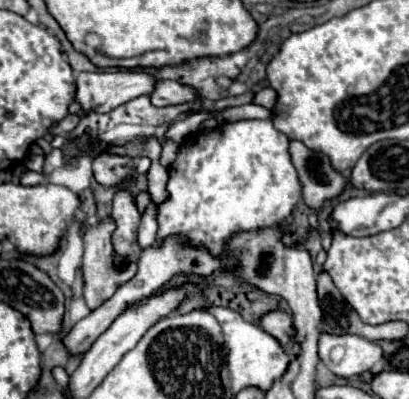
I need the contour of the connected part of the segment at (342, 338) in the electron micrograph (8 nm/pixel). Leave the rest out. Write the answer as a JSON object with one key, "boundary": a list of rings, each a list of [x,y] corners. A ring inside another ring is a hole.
{"boundary":[[[322,333],[318,343],[318,355],[326,367],[337,377],[353,377],[369,371],[381,357],[383,351],[375,341],[363,339],[359,335],[331,335]],[[333,359],[339,359],[339,363],[333,363]]]}

